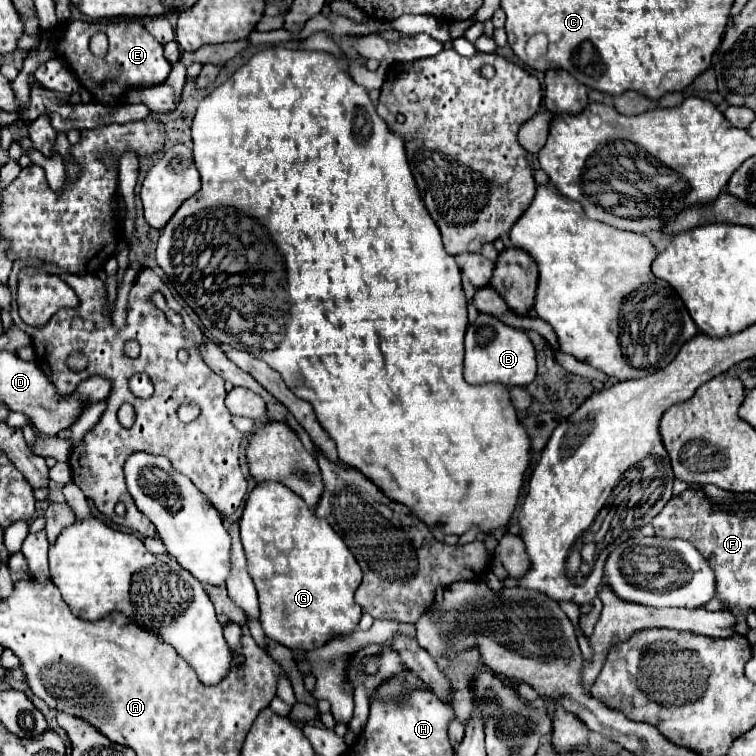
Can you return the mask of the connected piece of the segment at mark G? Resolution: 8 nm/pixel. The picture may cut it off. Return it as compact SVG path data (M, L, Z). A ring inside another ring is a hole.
M275 481L257 485L245 503L239 527L241 543L247 555L247 569L259 593L261 625L269 639L289 649L313 651L323 647L331 637L347 635L357 627L363 613L353 601L353 593L361 585L363 577L359 563L343 539L329 527L329 523L315 517L313 511L309 511L309 507L299 499L299 495Z

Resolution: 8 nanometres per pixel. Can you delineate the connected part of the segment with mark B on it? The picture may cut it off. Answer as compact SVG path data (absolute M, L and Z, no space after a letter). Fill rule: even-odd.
M479 315L465 333L465 381L471 385L503 383L525 387L535 379L535 349L521 329L507 327L497 317Z

